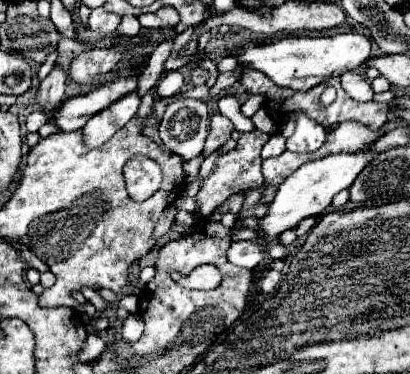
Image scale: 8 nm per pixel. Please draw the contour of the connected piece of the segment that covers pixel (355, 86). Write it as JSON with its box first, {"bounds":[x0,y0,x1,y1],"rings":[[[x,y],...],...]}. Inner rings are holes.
{"bounds":[341,71,373,101],"rings":[[[355,71],[343,73],[341,75],[341,85],[355,101],[371,101],[373,99],[373,89],[371,89],[369,81]]]}

